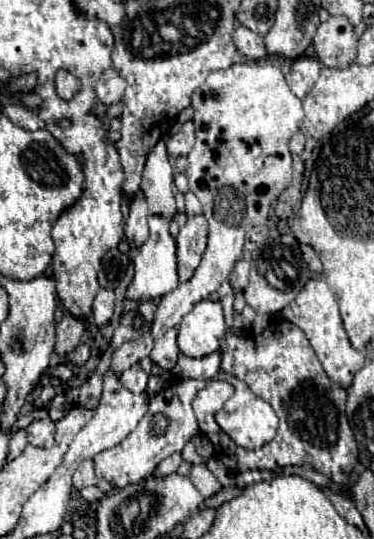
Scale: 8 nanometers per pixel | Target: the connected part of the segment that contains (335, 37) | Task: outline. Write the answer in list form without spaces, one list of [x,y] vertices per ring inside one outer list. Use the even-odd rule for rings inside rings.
[[[330,16],[316,28],[314,48],[326,68],[348,68],[358,52],[358,34],[344,16]]]

